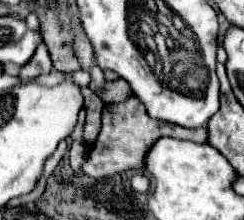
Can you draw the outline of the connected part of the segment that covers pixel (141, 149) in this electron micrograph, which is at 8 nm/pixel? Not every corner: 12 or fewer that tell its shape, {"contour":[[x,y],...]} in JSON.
{"contour":[[136,96],[108,104],[82,170],[142,170],[162,136],[208,142],[206,126],[148,116]]}

